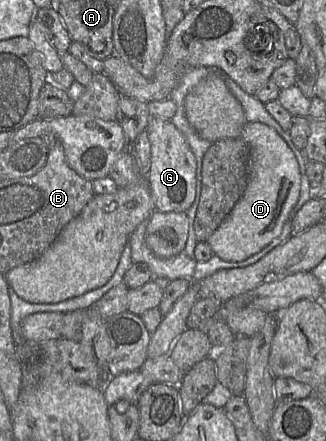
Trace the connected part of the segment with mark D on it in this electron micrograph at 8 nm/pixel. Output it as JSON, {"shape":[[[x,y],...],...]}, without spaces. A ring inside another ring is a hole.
{"shape":[[[247,122],[240,134],[249,147],[247,185],[228,216],[206,241],[212,252],[229,262],[239,262],[261,251],[279,237],[300,195],[297,159],[276,130],[261,122]]]}

